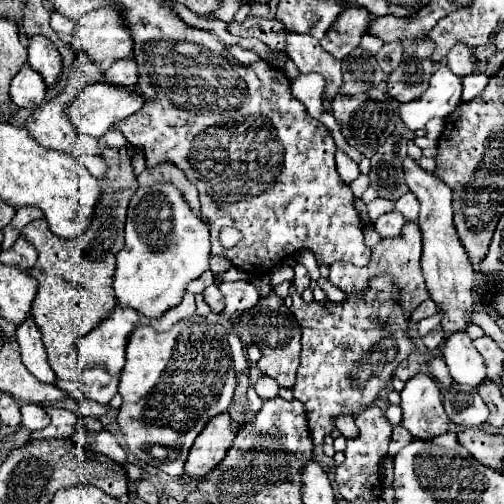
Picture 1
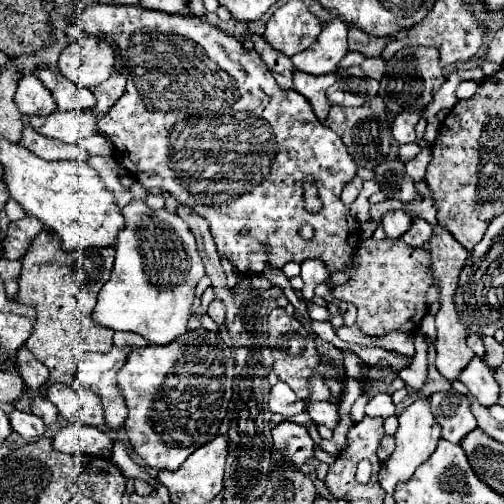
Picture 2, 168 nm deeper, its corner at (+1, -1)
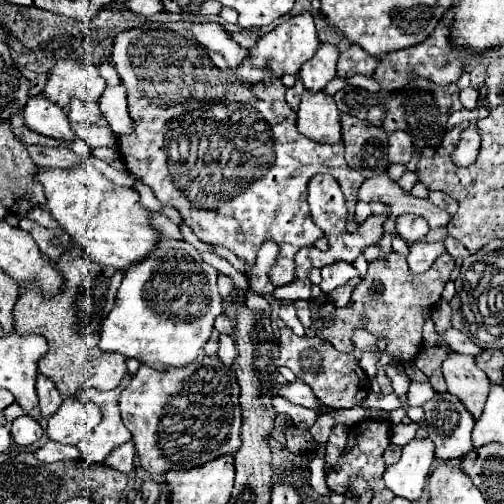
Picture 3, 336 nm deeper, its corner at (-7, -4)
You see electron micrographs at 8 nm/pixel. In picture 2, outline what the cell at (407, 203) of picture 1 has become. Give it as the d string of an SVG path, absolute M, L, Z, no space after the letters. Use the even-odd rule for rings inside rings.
M414 217L414 223L412 223L412 227L404 233L402 241L404 241L404 243L408 241L408 247L422 249L422 247L428 247L430 237L432 237L432 225L428 225L426 221Z

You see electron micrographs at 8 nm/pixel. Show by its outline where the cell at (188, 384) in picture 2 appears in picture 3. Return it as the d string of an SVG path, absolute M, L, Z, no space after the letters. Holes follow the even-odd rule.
M200 354L198 360L182 366L182 368L164 368L156 370L148 364L140 364L136 376L130 386L120 392L120 412L122 420L132 432L136 442L136 454L140 458L140 466L148 472L162 474L168 470L188 470L196 468L216 456L234 454L240 448L240 386L236 382L236 374L222 364L218 356Z

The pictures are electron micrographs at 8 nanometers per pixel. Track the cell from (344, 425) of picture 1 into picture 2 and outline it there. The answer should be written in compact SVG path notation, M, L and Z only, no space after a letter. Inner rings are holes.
M312 401L312 405L306 405L306 413L316 425L326 425L330 429L338 425L338 409L330 401Z

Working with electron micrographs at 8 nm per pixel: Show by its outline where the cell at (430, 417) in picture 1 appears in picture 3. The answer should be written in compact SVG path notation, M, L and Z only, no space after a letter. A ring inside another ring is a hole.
M412 438L402 448L400 460L386 468L384 482L396 496L414 502L422 496L434 460L434 442L430 438Z

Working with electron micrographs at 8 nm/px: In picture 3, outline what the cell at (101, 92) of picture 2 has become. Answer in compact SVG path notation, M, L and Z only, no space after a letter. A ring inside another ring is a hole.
M118 84L114 88L106 88L100 96L100 112L112 126L114 134L122 136L132 132L132 120L126 108L126 86Z

